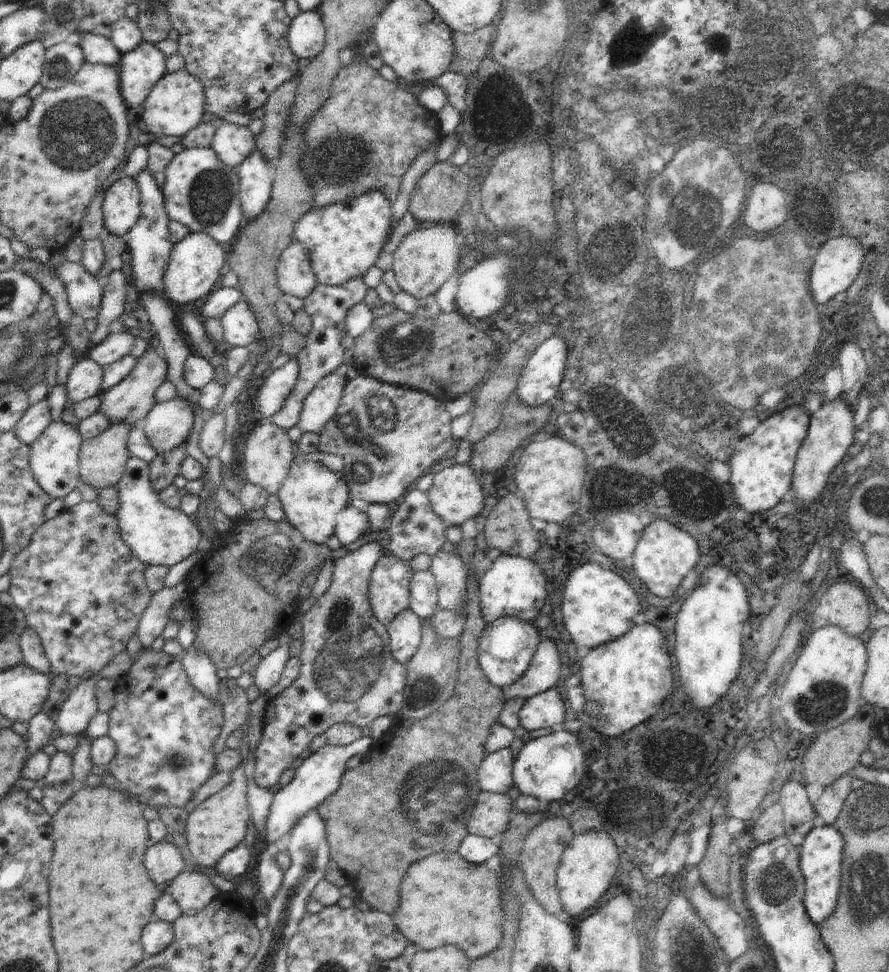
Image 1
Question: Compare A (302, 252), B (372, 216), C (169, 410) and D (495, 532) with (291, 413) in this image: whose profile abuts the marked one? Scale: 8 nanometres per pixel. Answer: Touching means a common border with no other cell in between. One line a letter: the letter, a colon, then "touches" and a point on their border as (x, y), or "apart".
A: touches (312, 290)
B: touches (339, 285)
C: apart
D: apart

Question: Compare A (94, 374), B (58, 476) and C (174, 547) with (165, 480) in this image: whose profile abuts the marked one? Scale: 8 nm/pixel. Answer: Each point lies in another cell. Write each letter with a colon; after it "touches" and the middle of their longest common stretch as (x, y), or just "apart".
A: apart
B: apart
C: touches (150, 479)

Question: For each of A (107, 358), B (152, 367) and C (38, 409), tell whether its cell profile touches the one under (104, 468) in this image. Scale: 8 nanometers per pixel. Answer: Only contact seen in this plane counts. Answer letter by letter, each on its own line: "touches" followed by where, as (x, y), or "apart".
A: apart
B: touches (123, 422)
C: apart

